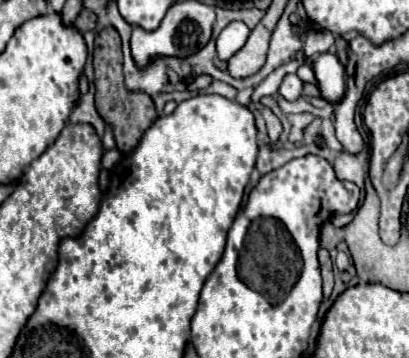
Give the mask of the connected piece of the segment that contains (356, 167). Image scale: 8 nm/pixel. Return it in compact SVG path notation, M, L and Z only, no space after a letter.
M343 151L335 163L335 175L341 179L341 181L351 181L355 183L359 189L365 187L365 177L367 177L367 155L361 153L361 155L351 155L347 151Z

